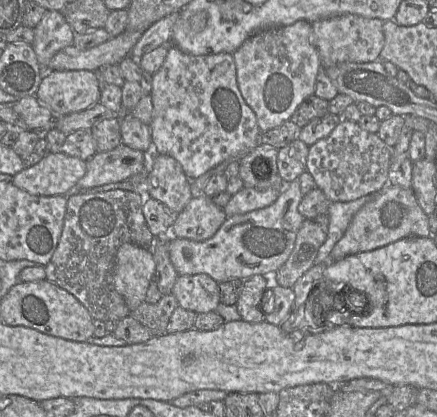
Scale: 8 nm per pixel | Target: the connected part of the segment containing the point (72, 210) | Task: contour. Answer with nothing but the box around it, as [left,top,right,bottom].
[45,189,155,321]

